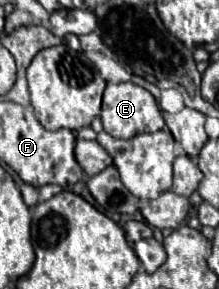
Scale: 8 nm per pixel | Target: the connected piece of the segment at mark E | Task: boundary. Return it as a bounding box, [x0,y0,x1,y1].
[100,82,165,138]

